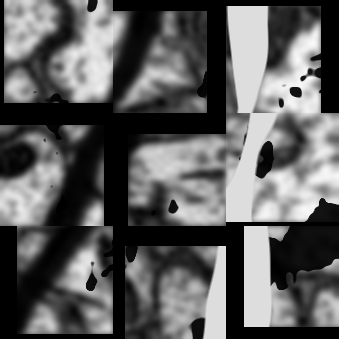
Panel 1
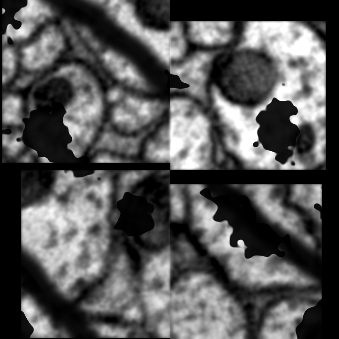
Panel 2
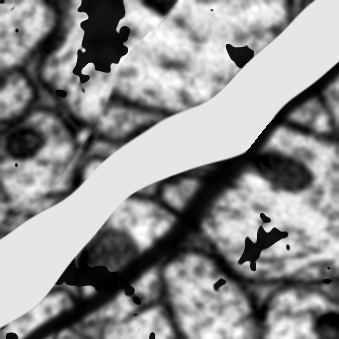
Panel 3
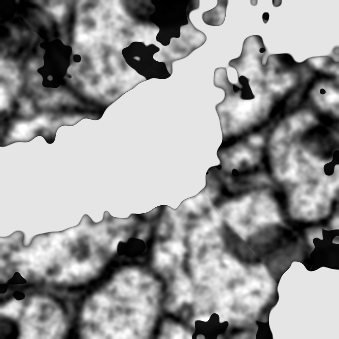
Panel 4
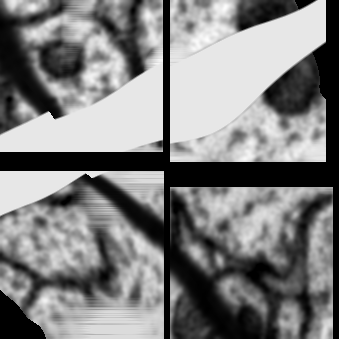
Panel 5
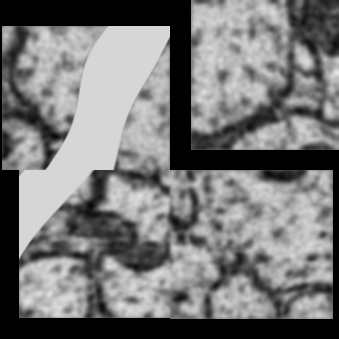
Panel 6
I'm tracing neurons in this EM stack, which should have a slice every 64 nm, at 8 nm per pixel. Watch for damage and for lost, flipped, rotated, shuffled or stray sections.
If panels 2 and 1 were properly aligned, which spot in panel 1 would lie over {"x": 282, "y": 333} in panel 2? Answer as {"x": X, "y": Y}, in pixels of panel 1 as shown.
{"x": 331, "y": 319}

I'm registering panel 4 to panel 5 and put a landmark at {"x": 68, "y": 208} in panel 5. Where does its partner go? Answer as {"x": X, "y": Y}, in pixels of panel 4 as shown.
{"x": 117, "y": 278}

